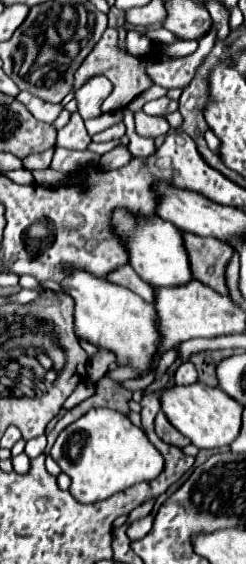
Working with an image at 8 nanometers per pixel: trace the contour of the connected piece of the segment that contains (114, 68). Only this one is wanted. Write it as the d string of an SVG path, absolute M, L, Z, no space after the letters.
M108 27L108 29L104 31L102 39L96 43L94 51L84 59L84 63L78 67L78 71L76 71L76 75L74 75L74 91L76 91L78 87L82 87L82 85L84 85L90 77L94 77L94 75L106 75L106 77L112 81L114 89L112 89L112 93L108 95L108 99L104 101L104 105L102 105L102 111L104 111L104 113L124 109L134 97L138 97L142 91L146 91L146 89L152 85L150 77L146 75L146 65L152 63L152 59L148 59L148 57L146 57L146 59L140 59L140 57L134 57L134 55L130 55L130 53L126 53L126 51L120 51L116 43L118 43L116 29Z

